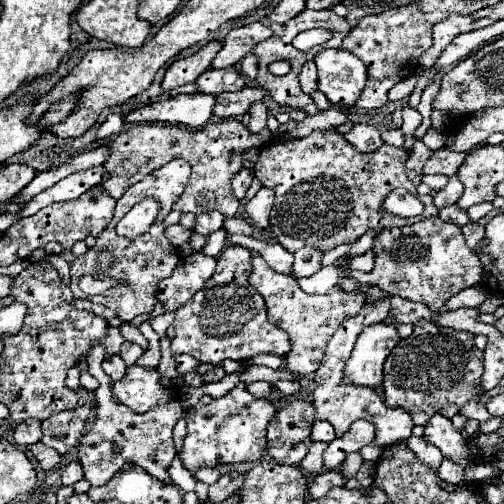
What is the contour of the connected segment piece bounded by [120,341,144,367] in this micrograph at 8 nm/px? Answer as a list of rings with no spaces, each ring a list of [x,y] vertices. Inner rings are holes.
[[[126,341],[126,343],[122,345],[122,349],[120,349],[120,357],[124,359],[124,363],[126,363],[128,367],[134,365],[136,359],[138,359],[142,353],[144,353],[144,351],[142,351],[136,343],[128,343],[128,341]]]

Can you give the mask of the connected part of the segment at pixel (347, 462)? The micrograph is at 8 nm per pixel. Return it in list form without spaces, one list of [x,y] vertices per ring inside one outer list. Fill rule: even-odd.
[[[350,453],[350,455],[344,459],[342,467],[340,467],[342,477],[344,477],[344,479],[354,477],[354,475],[356,475],[356,471],[360,469],[360,465],[362,465],[362,463],[364,463],[364,459],[360,457],[360,453]]]

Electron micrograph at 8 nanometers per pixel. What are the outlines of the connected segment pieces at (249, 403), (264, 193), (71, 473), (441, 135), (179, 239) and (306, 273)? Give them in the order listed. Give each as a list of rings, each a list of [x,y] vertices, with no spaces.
[[[244,385],[232,389],[226,397],[212,399],[208,405],[196,403],[194,413],[188,415],[188,433],[180,451],[180,461],[188,471],[200,467],[216,467],[216,463],[258,463],[266,457],[266,425],[276,409],[268,399],[252,397]]]
[[[262,187],[254,199],[244,203],[246,217],[262,235],[268,235],[268,215],[270,215],[272,203],[274,203],[274,193],[268,187]]]
[[[78,461],[68,463],[68,465],[62,469],[62,483],[64,483],[64,485],[74,485],[74,483],[78,483],[82,477],[84,477],[84,473],[82,473],[82,467],[80,467]]]
[[[430,127],[430,129],[426,131],[426,135],[422,137],[422,141],[424,141],[426,147],[430,147],[432,151],[436,151],[436,149],[442,149],[442,147],[446,145],[446,133]]]
[[[174,223],[174,225],[170,225],[170,227],[166,229],[168,241],[170,241],[172,245],[176,245],[176,247],[180,247],[182,243],[186,243],[186,241],[190,239],[190,235],[192,235],[192,229],[182,227],[180,223]]]
[[[304,247],[300,251],[294,253],[294,265],[292,265],[292,277],[300,279],[300,277],[310,277],[316,271],[322,269],[322,251],[312,249],[312,247]]]

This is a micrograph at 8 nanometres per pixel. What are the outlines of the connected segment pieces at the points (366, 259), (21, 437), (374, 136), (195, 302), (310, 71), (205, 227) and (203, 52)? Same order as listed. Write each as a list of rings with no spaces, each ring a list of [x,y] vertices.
[[[366,251],[364,255],[358,255],[354,259],[350,259],[350,267],[356,269],[356,271],[364,271],[364,273],[370,273],[372,271],[372,251]]]
[[[28,419],[16,425],[14,429],[14,441],[18,445],[34,445],[42,439],[42,423],[36,419]]]
[[[356,123],[348,133],[343,134],[343,137],[362,153],[372,153],[382,145],[380,131],[372,125]]]
[[[228,245],[222,249],[214,275],[204,287],[179,310],[173,327],[175,337],[170,343],[172,355],[192,355],[200,363],[220,365],[224,359],[246,361],[260,353],[276,353],[284,357],[290,351],[288,335],[282,329],[272,327],[266,317],[266,305],[260,293],[248,285],[248,271],[252,271],[252,255],[240,245]]]
[[[308,61],[304,65],[304,69],[300,71],[300,87],[304,93],[314,93],[318,89],[318,73],[316,73],[316,65],[314,61]]]
[[[212,211],[212,213],[204,213],[204,215],[198,215],[196,217],[196,225],[194,225],[194,231],[208,237],[210,233],[222,229],[222,223],[224,223],[224,215],[218,213],[218,211]]]
[[[210,41],[206,47],[202,47],[196,55],[192,57],[186,57],[186,59],[178,59],[174,61],[168,69],[166,69],[166,75],[164,75],[164,81],[162,81],[162,89],[164,91],[170,91],[178,85],[188,85],[188,83],[194,83],[204,71],[210,69],[210,63],[212,59],[216,57],[216,53],[222,49],[222,45],[218,41]]]

